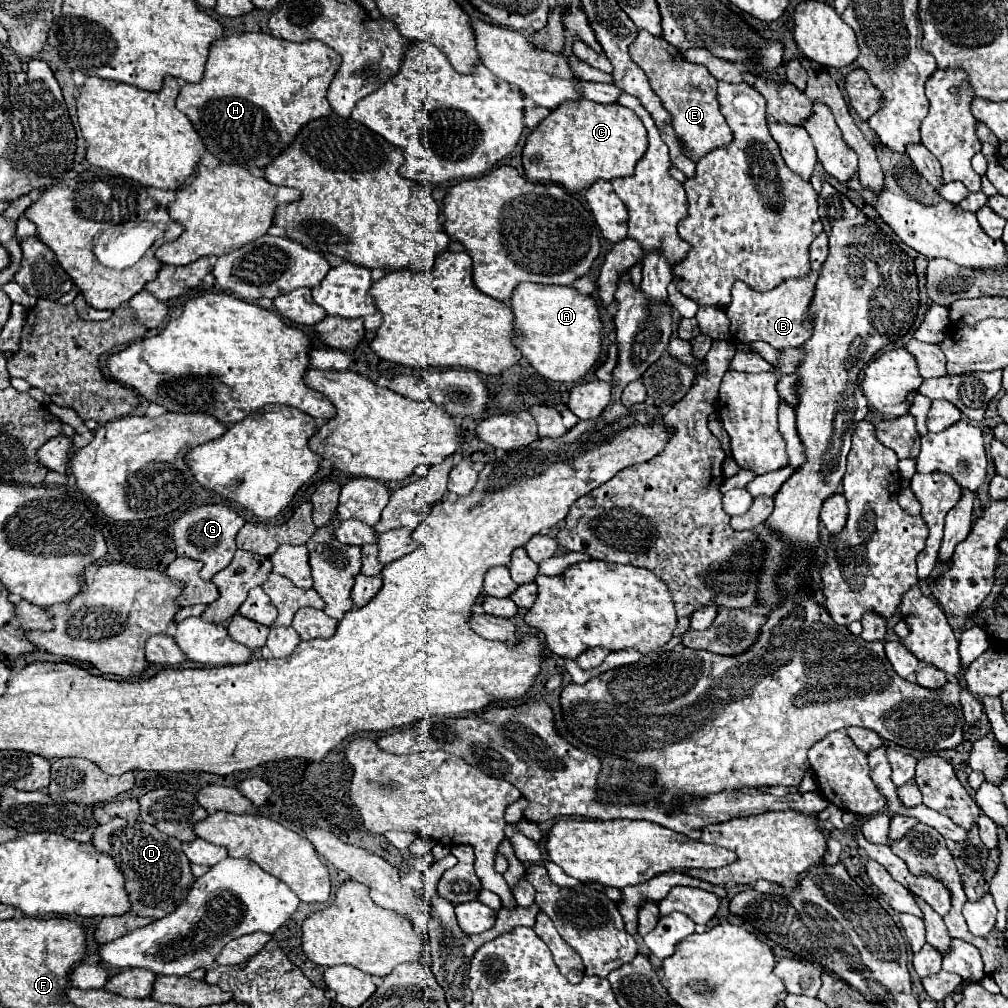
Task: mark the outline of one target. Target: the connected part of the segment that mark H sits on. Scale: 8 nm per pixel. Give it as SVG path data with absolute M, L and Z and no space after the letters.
M242 33L238 37L226 37L210 47L204 79L200 83L186 83L178 95L178 109L190 117L196 131L200 133L206 149L222 163L240 167L266 167L276 159L296 137L302 125L318 117L332 113L326 99L330 81L338 71L342 57L322 41L290 43L264 33Z

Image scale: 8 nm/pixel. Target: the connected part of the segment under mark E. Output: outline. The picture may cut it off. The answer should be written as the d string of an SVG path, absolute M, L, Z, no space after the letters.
M640 31L630 45L630 57L646 73L650 87L662 99L672 115L676 135L684 141L690 159L700 161L712 149L730 143L732 131L726 125L716 99L716 79L704 65L688 63L678 49L668 45L662 37L654 37L648 31Z

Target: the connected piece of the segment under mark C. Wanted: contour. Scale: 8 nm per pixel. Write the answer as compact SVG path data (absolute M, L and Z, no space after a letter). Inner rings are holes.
M584 99L560 105L530 133L522 151L522 165L530 181L558 183L576 193L598 179L612 181L632 175L646 149L646 129L634 111L618 103L600 105Z

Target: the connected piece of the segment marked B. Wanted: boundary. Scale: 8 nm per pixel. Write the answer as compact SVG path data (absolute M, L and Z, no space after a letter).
M810 271L806 277L786 279L780 287L770 293L758 293L738 281L732 287L732 303L724 309L730 319L730 333L736 341L752 343L764 341L776 349L800 347L812 335L812 313L810 303L814 297L814 285L820 277L820 271Z

